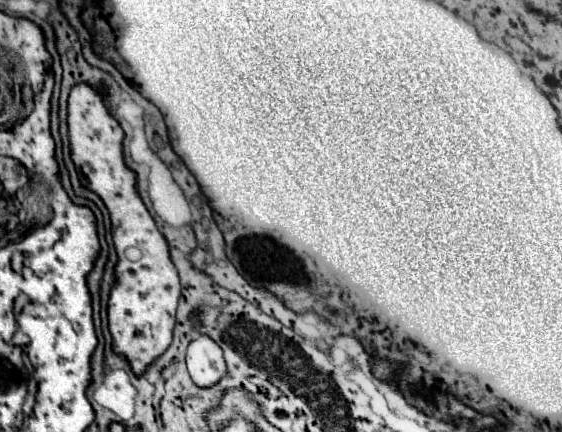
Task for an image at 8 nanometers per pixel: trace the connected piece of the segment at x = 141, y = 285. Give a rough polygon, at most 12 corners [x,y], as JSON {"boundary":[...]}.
{"boundary":[[102,88],[68,98],[76,168],[112,216],[108,320],[134,374],[172,342],[168,242]]}

